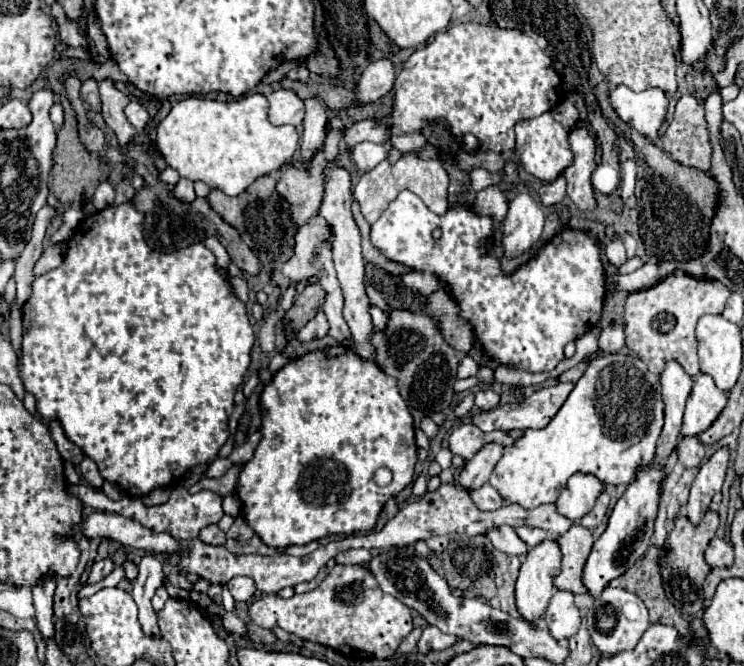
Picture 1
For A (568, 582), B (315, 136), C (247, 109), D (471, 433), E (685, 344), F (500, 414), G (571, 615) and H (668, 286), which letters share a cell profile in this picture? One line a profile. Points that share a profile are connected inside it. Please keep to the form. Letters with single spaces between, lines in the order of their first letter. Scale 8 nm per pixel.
A
B
C
D
E H
F
G

